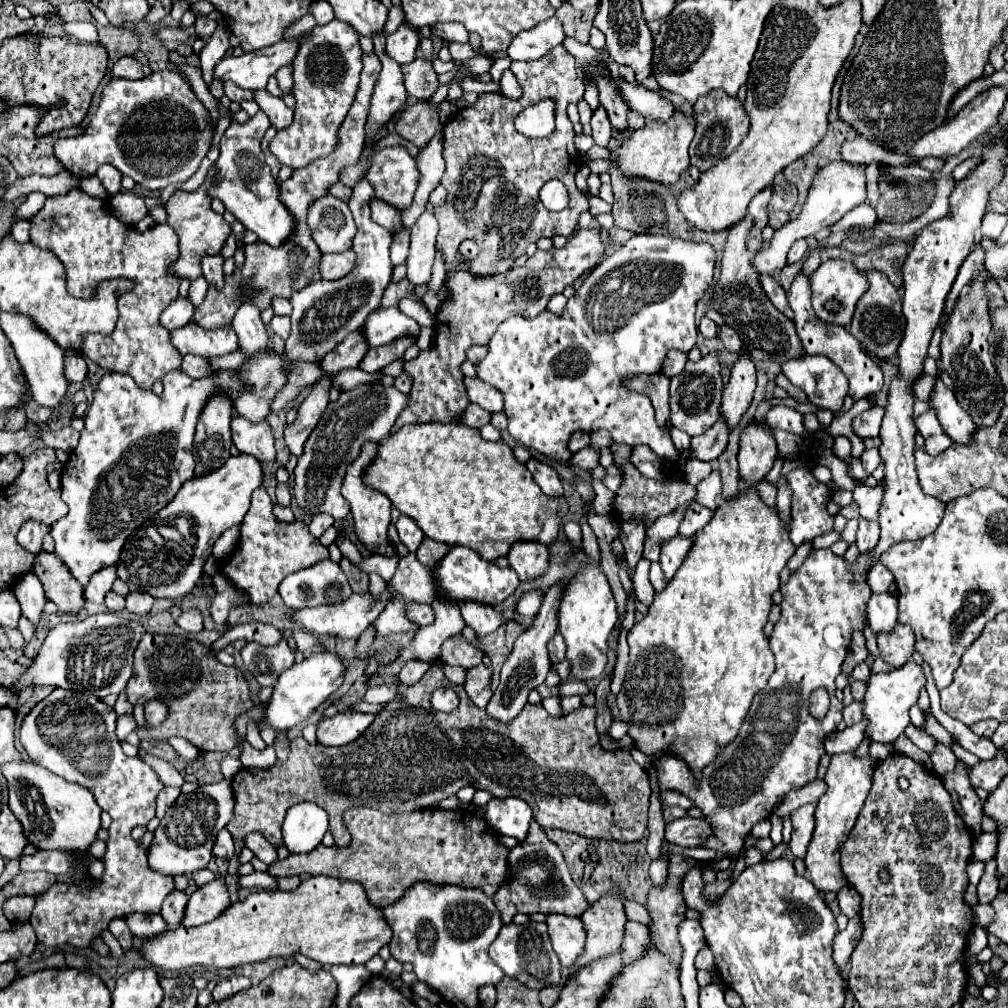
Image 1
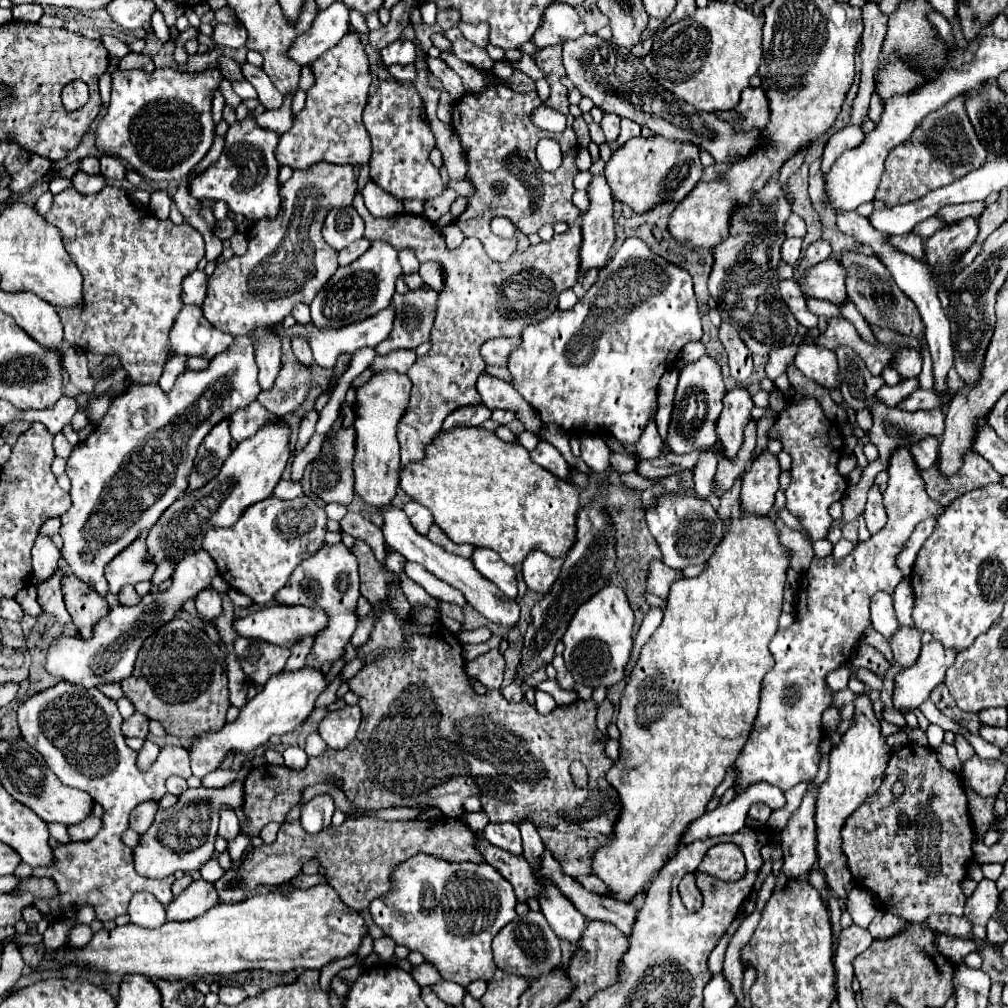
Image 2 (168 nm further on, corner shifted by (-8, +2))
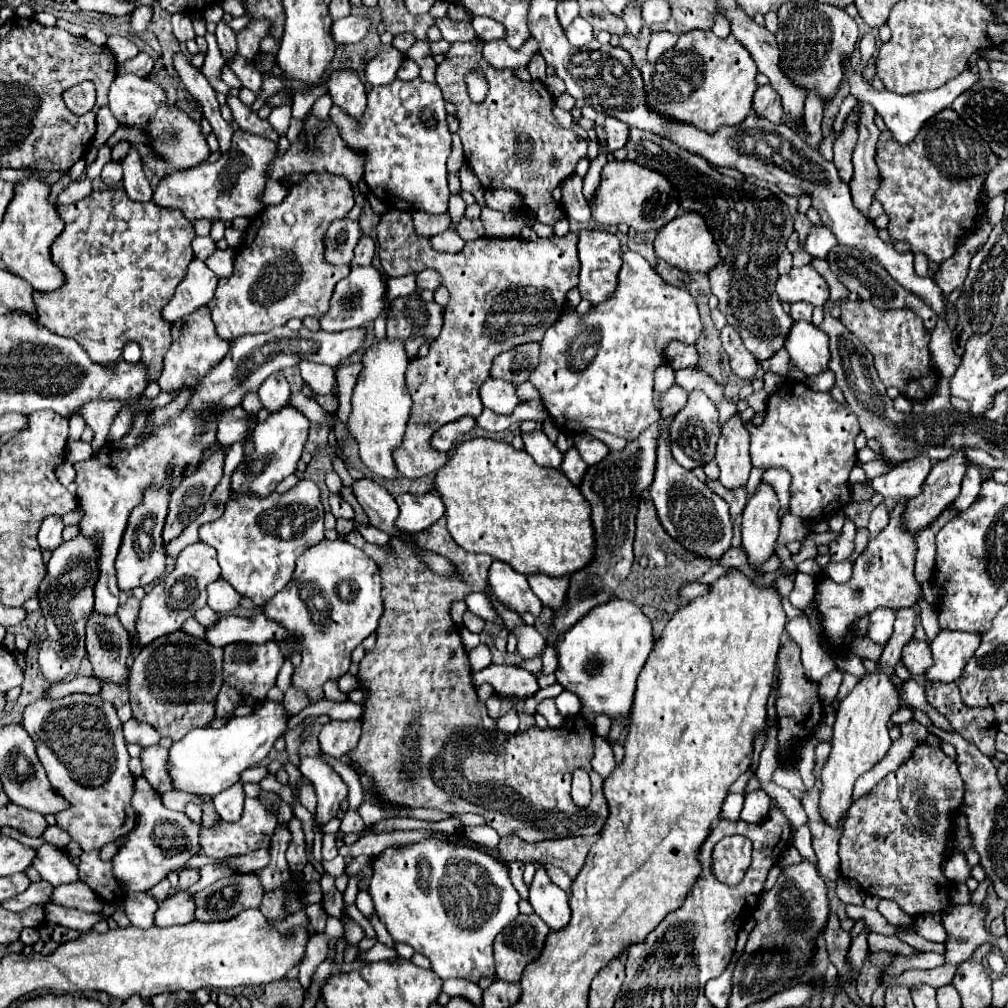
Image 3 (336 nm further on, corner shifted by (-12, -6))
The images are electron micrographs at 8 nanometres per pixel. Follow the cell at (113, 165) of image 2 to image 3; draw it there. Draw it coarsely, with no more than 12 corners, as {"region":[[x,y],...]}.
{"region":[[110,162],[102,168],[106,186],[116,188],[122,180],[122,166]]}

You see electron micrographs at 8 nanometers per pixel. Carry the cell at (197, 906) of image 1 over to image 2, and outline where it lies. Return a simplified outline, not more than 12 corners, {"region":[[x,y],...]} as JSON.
{"region":[[196,880],[168,904],[166,916],[186,922],[220,900],[216,888]]}

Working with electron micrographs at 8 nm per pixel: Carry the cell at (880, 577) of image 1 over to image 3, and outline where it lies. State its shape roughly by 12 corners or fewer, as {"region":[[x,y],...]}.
{"region":[[968,464],[962,492],[952,506],[966,510],[978,498],[982,468]]}

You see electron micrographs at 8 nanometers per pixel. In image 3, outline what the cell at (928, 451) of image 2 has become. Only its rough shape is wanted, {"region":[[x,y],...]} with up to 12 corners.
{"region":[[912,458],[870,480],[884,498],[910,500],[920,494],[930,458]]}

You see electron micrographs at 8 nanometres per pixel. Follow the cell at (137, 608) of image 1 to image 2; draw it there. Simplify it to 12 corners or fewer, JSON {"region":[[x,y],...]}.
{"region":[[164,560],[150,584],[160,586],[172,574],[172,562]]}

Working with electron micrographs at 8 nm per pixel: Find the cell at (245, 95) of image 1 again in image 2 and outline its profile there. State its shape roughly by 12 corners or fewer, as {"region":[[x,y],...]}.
{"region":[[222,56],[220,68],[226,80],[242,82],[240,64]]}

